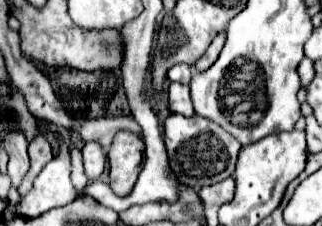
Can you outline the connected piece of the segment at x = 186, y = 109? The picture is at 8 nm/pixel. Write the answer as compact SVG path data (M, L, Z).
M171 82L169 86L169 110L173 114L183 114L183 116L193 116L193 104L191 104L191 96L189 96L189 86L179 84L179 82Z

